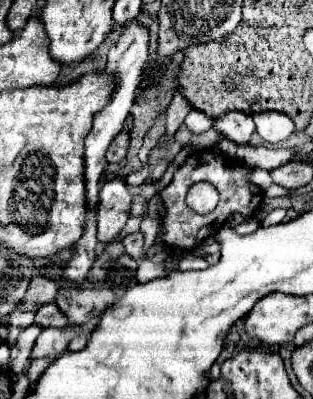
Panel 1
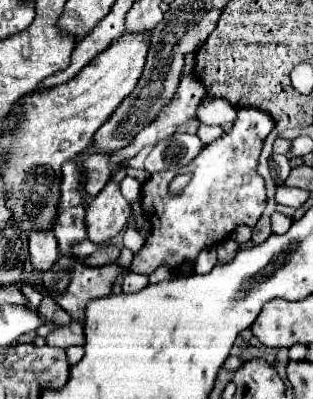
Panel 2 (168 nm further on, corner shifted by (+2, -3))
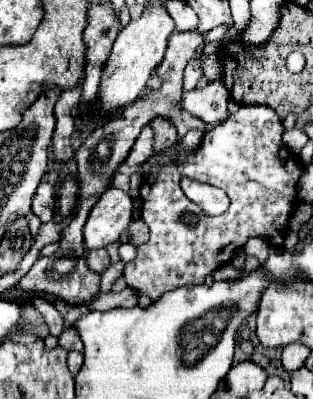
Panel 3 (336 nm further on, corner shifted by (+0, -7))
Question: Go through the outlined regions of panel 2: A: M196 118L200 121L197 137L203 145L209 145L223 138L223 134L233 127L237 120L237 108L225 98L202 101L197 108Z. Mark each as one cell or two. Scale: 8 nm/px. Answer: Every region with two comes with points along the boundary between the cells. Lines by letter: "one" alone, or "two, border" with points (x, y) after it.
A: two, border (200, 124), (218, 125), (226, 130)

